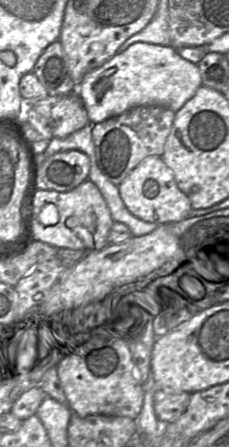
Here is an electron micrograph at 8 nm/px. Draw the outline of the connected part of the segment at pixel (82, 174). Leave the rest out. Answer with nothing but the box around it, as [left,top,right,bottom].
[39,150,90,192]

